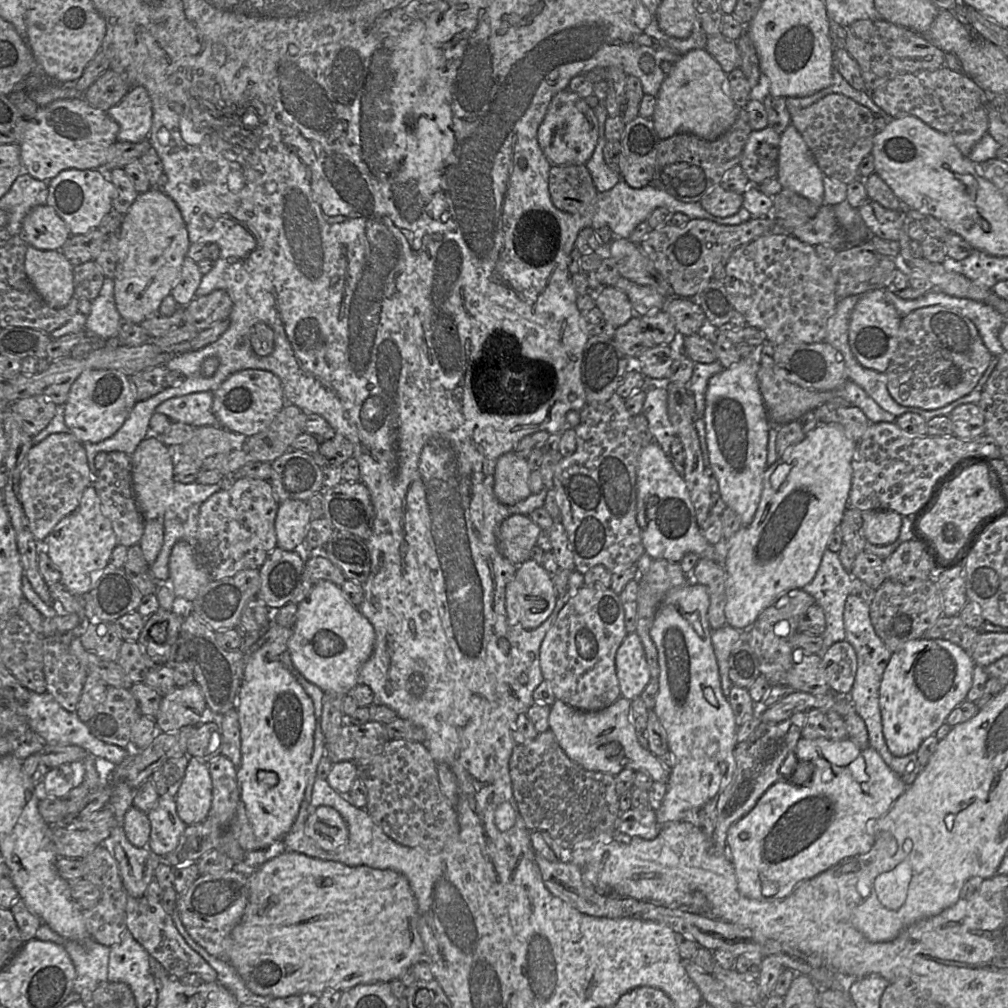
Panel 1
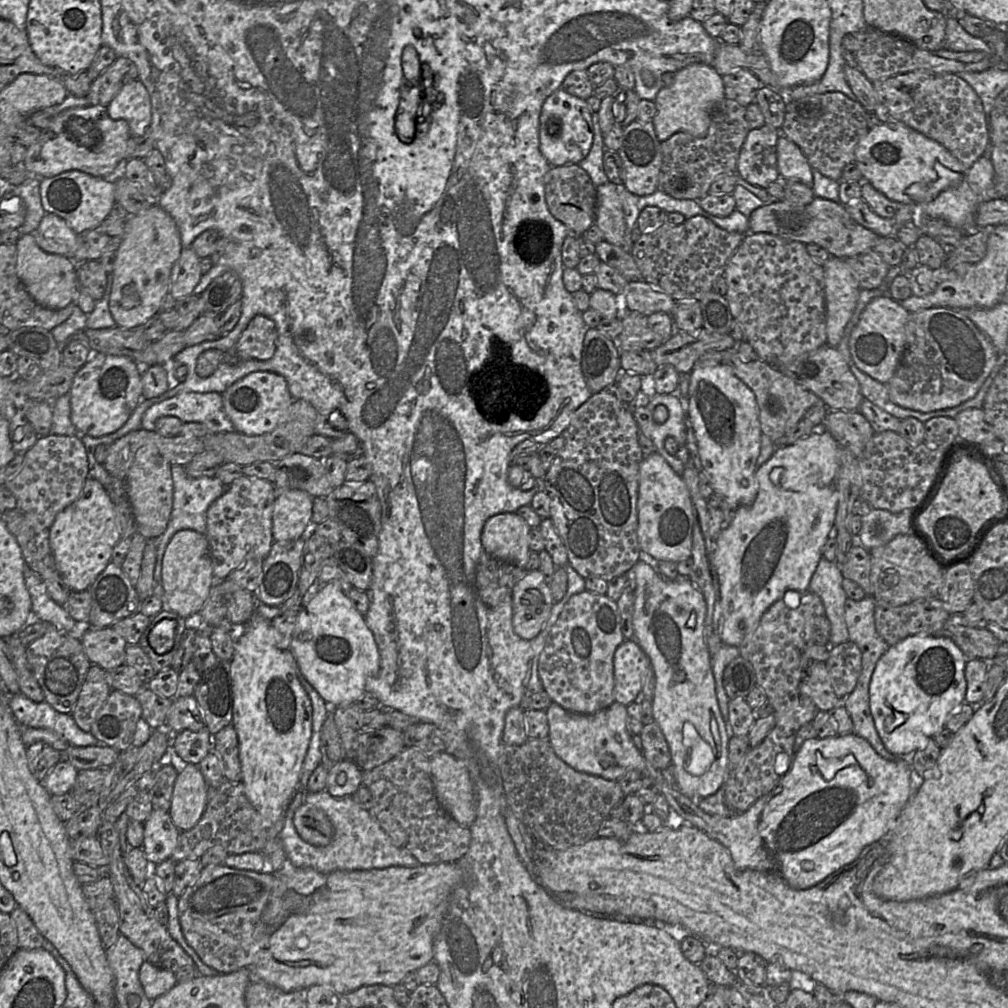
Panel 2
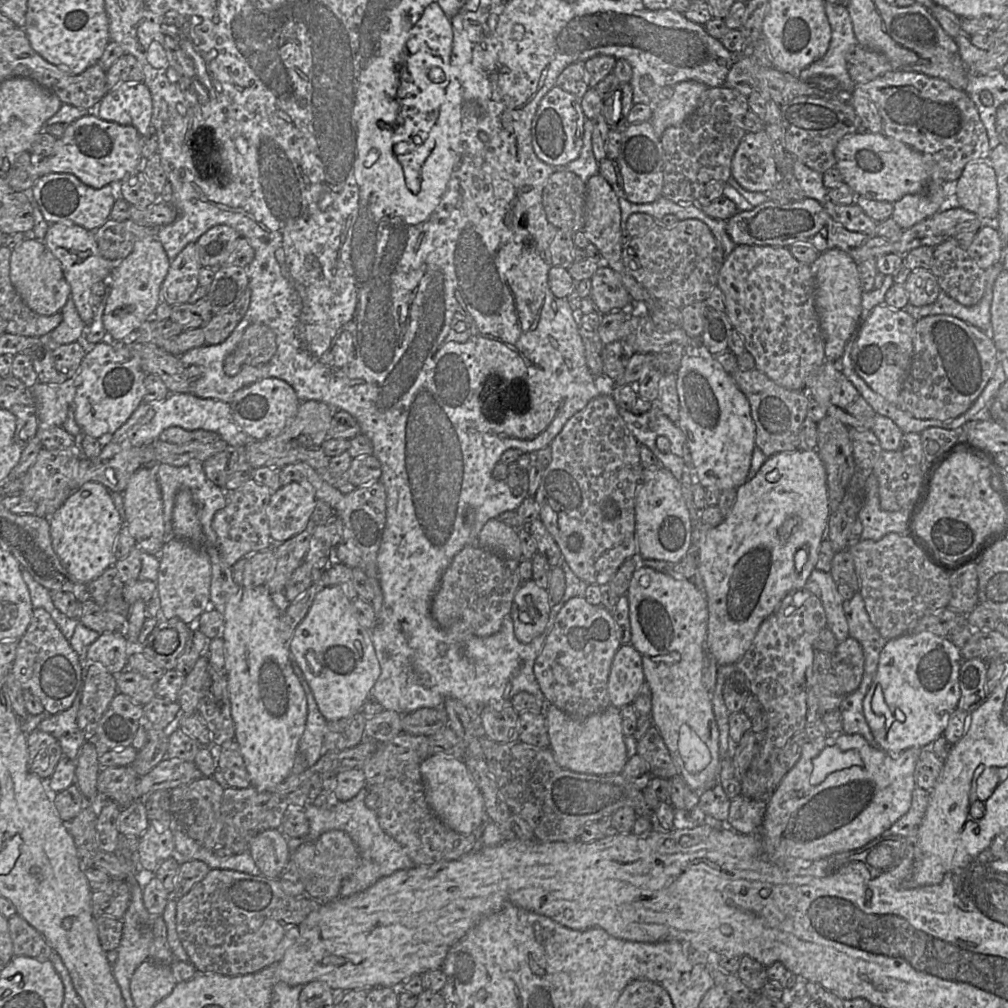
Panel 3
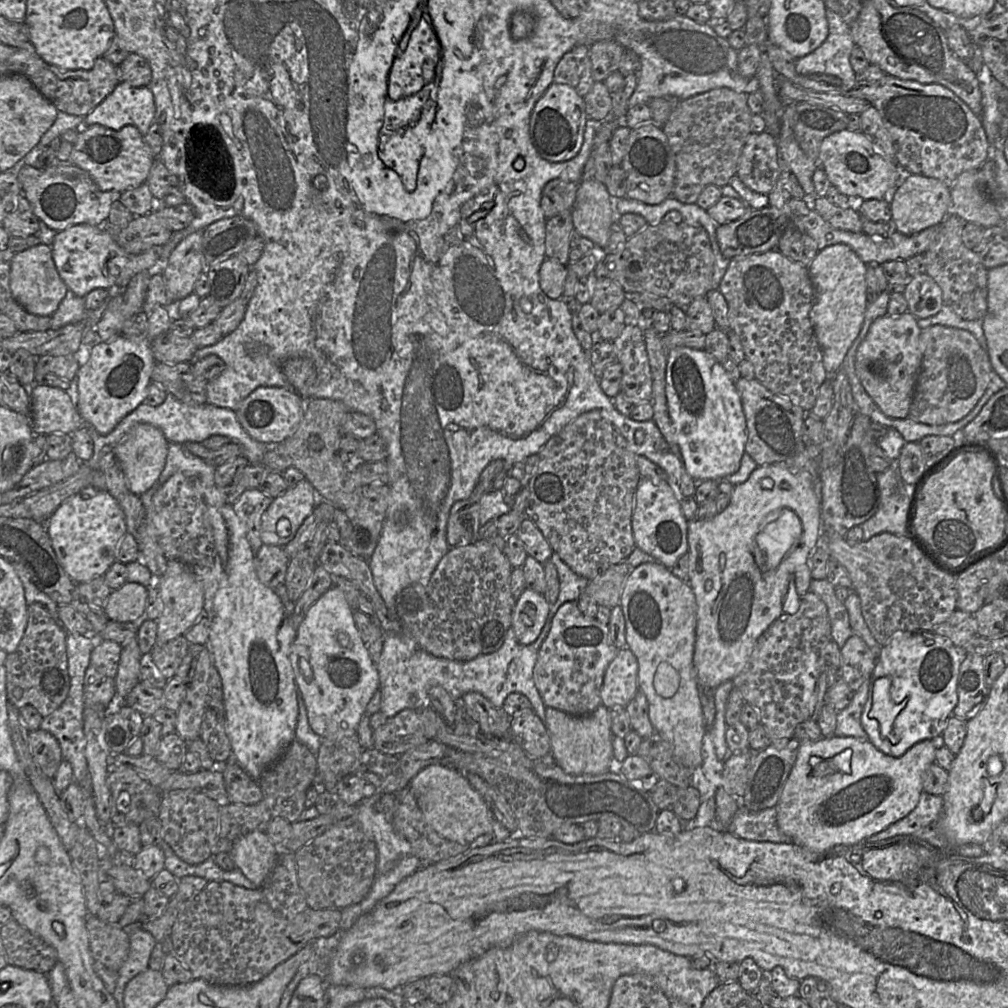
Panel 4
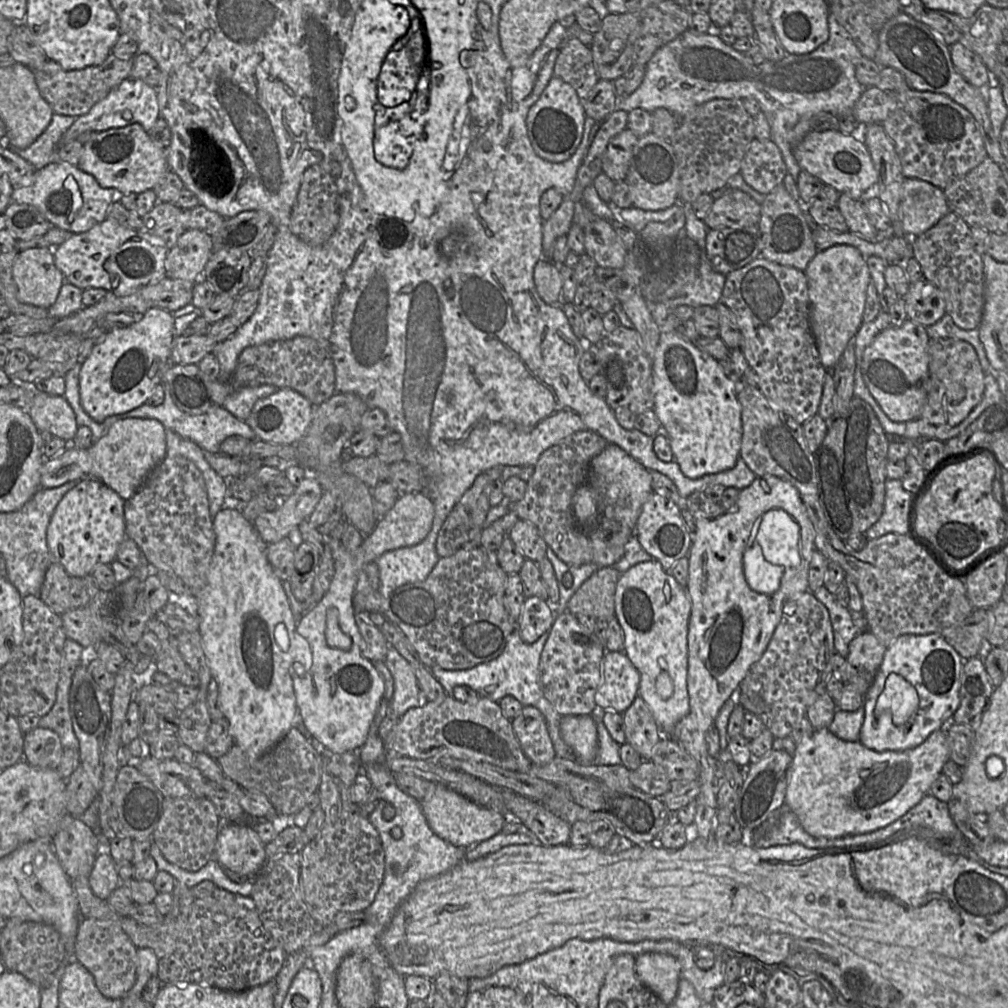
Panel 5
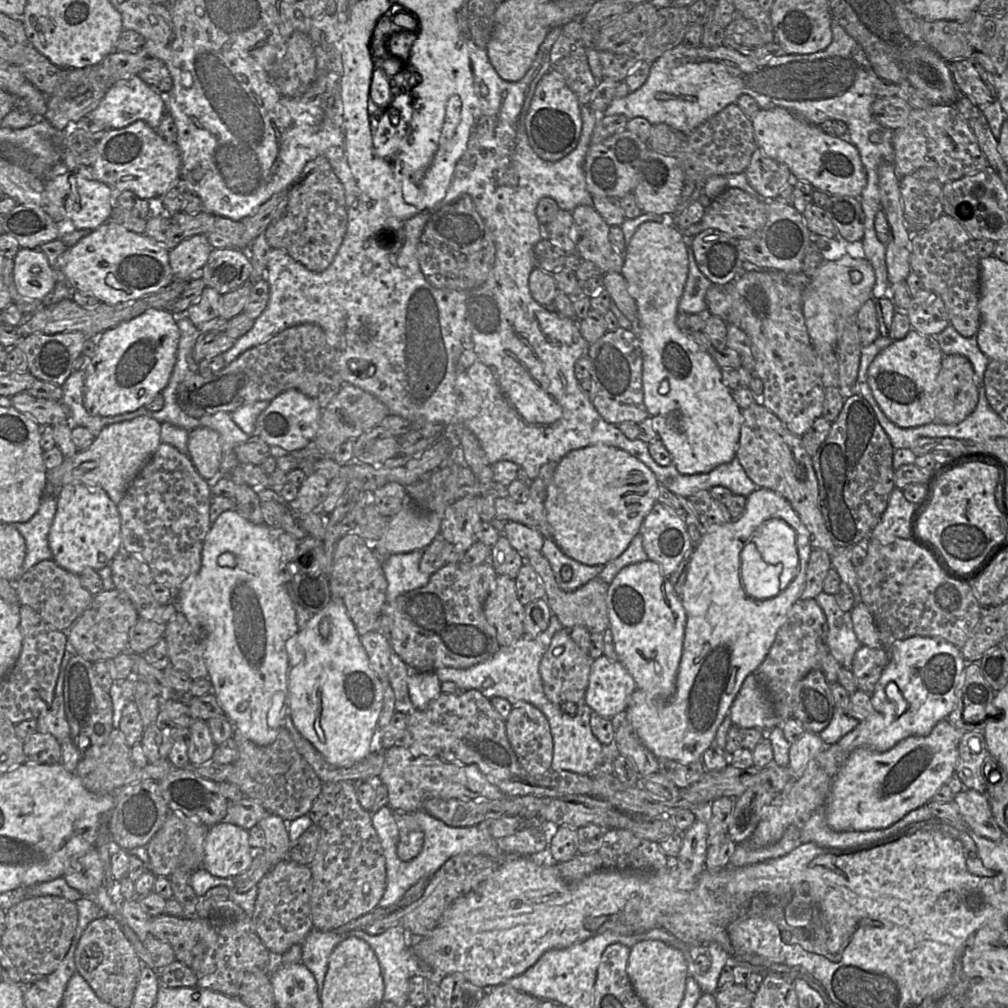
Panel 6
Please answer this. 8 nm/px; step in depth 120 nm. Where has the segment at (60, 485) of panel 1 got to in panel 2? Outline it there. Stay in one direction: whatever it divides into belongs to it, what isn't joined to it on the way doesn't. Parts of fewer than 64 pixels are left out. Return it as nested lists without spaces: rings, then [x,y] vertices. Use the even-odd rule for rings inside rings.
[[[49,434],[38,438],[24,454],[18,474],[3,486],[16,498],[18,510],[34,516],[45,528],[50,529],[56,515],[79,497],[87,478],[88,461],[80,435]]]

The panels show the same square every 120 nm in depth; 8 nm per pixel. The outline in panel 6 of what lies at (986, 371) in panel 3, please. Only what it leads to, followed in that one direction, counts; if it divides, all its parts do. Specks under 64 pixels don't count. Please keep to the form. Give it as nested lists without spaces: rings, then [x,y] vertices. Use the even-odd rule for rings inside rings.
[[[959,354],[943,355],[938,383],[933,423],[955,425],[974,412],[979,390],[968,358]]]

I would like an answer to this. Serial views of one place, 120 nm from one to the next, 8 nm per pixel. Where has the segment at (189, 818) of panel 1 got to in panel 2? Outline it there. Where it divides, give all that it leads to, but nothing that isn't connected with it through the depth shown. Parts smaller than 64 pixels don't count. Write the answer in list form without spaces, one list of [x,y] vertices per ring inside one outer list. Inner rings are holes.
[[[172,744],[169,752],[161,759],[161,764],[173,764],[179,772],[175,781],[170,816],[181,831],[189,831],[202,818],[208,804],[207,784],[198,765],[182,761],[174,752]]]

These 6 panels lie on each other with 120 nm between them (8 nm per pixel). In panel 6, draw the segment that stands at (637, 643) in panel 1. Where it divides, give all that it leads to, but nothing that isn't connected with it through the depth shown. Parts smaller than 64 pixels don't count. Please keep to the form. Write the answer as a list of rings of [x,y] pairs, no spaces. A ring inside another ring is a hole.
[[[602,654],[591,665],[585,701],[593,712],[611,719],[626,710],[636,689],[624,665]]]

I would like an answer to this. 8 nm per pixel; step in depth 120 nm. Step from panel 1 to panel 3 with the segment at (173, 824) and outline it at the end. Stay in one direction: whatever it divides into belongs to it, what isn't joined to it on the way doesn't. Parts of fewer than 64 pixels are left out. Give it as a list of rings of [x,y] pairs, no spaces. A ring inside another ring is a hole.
[[[152,821],[140,837],[138,866],[154,873],[157,868],[173,856],[174,835],[170,828],[159,821]]]

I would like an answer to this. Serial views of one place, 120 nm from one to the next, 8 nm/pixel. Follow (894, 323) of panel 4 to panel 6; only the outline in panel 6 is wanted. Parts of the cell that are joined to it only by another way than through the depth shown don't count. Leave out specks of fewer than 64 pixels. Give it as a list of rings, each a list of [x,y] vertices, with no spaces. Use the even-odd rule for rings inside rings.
[[[910,329],[905,338],[894,340],[871,362],[867,380],[883,413],[901,428],[918,427],[935,421],[935,405],[939,392],[938,375],[943,352],[935,336]]]

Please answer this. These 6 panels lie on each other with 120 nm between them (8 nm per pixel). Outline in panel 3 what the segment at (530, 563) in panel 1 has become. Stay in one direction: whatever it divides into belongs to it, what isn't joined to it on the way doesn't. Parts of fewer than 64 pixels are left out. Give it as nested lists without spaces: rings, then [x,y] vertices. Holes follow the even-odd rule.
[[[532,579],[521,583],[510,611],[518,641],[530,643],[543,633],[551,606],[548,589],[539,587]]]

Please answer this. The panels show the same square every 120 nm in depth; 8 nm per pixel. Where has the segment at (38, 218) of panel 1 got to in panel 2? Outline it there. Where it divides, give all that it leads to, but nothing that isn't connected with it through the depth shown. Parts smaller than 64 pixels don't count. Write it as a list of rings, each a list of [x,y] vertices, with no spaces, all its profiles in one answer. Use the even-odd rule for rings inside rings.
[[[45,213],[38,228],[30,234],[33,234],[38,246],[46,253],[73,260],[79,248],[80,235],[64,219],[52,213]]]

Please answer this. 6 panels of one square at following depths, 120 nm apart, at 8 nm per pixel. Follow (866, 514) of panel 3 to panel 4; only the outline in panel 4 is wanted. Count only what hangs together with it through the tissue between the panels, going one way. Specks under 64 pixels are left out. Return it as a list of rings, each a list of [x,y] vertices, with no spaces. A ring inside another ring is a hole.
[[[898,460],[889,468],[877,473],[880,503],[876,513],[860,525],[863,540],[867,541],[883,532],[903,536],[910,505],[911,485],[903,482],[898,471]]]

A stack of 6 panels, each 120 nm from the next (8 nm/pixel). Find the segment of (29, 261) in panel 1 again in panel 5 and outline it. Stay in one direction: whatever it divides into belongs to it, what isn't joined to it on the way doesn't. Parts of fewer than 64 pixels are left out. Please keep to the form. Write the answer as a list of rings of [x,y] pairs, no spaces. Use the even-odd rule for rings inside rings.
[[[29,248],[18,252],[12,277],[21,303],[45,309],[55,303],[65,282],[54,263],[52,248]]]

